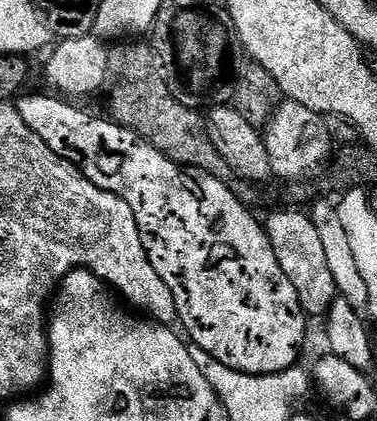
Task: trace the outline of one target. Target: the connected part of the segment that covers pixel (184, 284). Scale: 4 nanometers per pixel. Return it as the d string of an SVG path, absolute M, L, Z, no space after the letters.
M24 93L18 99L17 109L21 120L25 120L28 128L37 136L41 136L41 140L45 140L45 144L49 144L49 148L53 148L53 152L57 152L57 156L61 156L73 163L87 179L93 184L97 184L97 188L101 188L110 194L116 194L121 200L125 200L125 204L129 204L129 208L137 220L141 244L149 256L149 264L153 264L153 268L157 268L157 276L161 276L161 280L165 280L165 285L169 288L169 292L173 292L177 322L178 325L183 325L184 331L182 330L182 333L192 343L195 341L203 349L200 351L206 357L217 360L221 364L228 366L230 370L236 370L242 374L279 374L283 370L291 369L292 366L300 361L299 349L302 348L303 337L307 334L309 319L303 313L301 300L297 300L297 292L293 292L293 284L289 284L285 272L281 272L281 264L277 264L277 256L273 256L273 248L269 244L269 236L264 223L260 219L258 222L247 211L248 207L240 198L233 196L233 192L229 192L229 188L225 188L225 184L221 184L221 180L217 180L205 172L194 170L188 166L178 166L176 162L169 160L161 152L157 152L157 148L150 146L144 138L134 134L132 130L126 130L124 126L120 126L117 122L110 121L106 117L103 117L104 119L94 118L93 115L86 114L79 107L82 105L72 104L70 101L64 100L59 96L52 96L50 93L47 93L48 95L26 94Z

